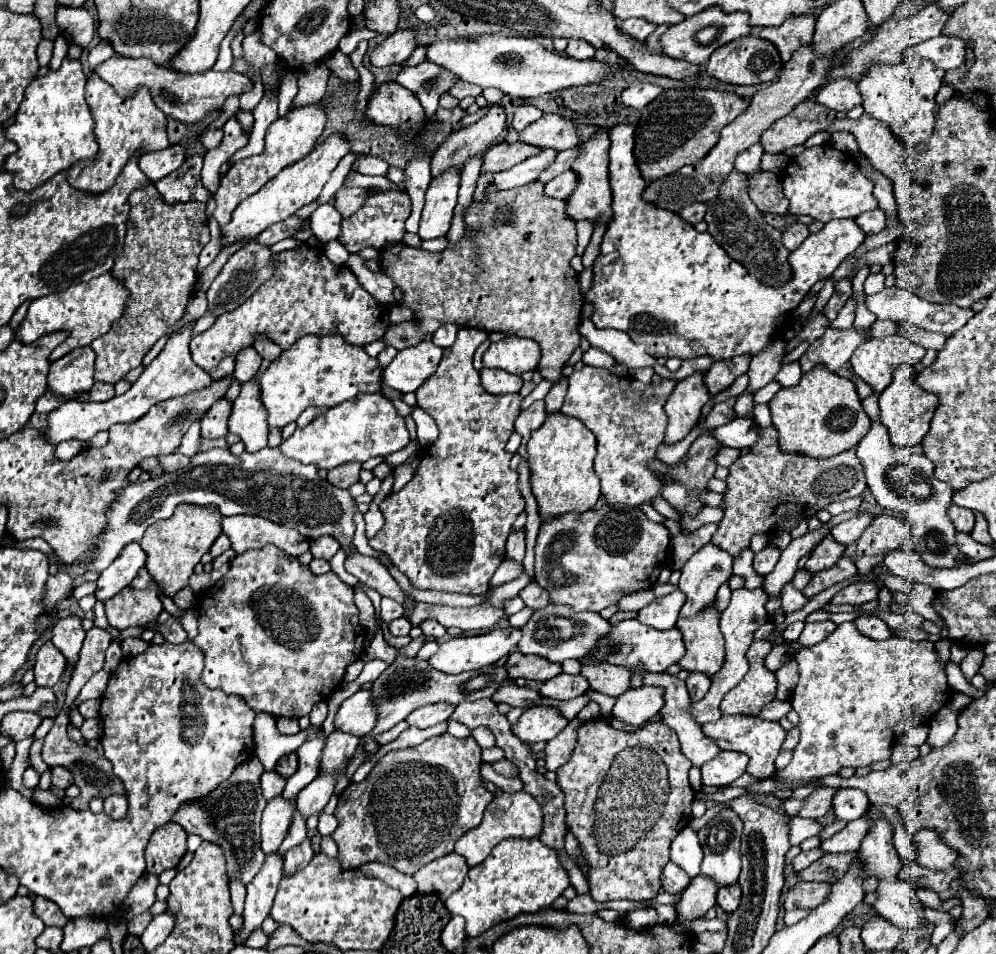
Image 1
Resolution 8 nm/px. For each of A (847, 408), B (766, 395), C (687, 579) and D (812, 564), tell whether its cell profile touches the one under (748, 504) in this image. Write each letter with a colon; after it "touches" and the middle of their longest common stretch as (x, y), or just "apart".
A: touches (802, 453)
B: apart
C: touches (722, 549)
D: apart

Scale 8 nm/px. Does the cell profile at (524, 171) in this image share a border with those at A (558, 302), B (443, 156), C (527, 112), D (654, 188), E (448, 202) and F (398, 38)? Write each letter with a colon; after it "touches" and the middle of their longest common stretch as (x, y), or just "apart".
A: touches (511, 188)
B: apart
C: apart
D: apart
E: apart
F: apart

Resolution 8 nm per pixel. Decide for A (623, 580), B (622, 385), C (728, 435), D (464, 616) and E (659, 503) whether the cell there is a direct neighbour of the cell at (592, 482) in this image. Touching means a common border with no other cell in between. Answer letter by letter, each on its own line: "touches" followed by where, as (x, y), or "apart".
A: touches (568, 513)
B: touches (596, 445)
C: apart
D: apart
E: apart

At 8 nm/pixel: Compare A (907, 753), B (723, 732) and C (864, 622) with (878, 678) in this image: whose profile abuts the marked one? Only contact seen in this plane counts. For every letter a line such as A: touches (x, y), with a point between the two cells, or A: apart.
A: touches (892, 747)
B: touches (768, 777)
C: touches (867, 635)

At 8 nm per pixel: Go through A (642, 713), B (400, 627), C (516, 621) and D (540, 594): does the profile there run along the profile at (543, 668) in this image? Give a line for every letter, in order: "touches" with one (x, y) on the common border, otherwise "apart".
A: apart
B: apart
C: apart
D: apart

